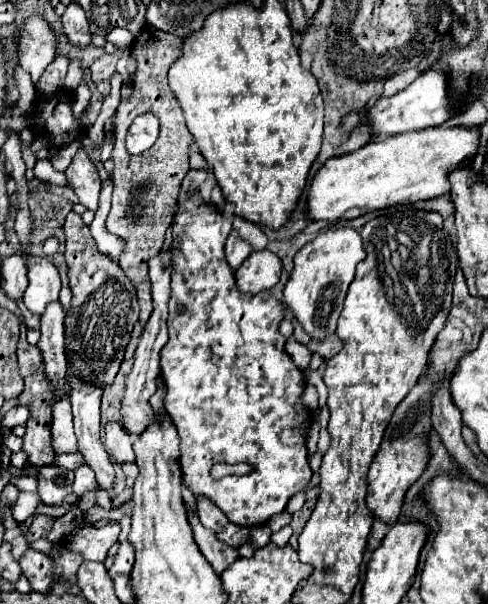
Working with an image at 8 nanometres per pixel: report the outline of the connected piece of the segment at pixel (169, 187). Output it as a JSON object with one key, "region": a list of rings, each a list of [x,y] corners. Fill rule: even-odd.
{"region":[[[143,27],[141,33],[135,37],[133,45],[131,45],[131,55],[135,57],[137,61],[137,71],[133,75],[133,93],[129,99],[125,99],[123,103],[119,103],[117,107],[117,115],[115,115],[115,131],[113,131],[113,153],[111,153],[111,161],[115,163],[113,167],[113,179],[115,179],[115,189],[113,189],[113,207],[111,207],[111,213],[107,217],[107,231],[121,237],[125,241],[125,247],[119,255],[119,267],[125,271],[125,275],[133,281],[135,289],[137,289],[137,299],[139,299],[139,305],[141,305],[141,325],[147,323],[147,315],[151,315],[151,287],[147,283],[147,259],[151,259],[151,255],[157,255],[157,251],[163,247],[163,241],[165,241],[165,231],[177,211],[177,197],[179,197],[179,189],[181,189],[181,181],[183,177],[187,175],[189,171],[189,149],[191,149],[191,133],[187,131],[187,125],[185,125],[185,119],[183,119],[183,111],[179,107],[179,101],[175,99],[173,91],[169,89],[169,83],[167,83],[167,71],[169,67],[183,55],[183,41],[181,39],[175,39],[175,35],[167,35],[167,33],[153,33],[153,29],[149,31],[149,27]],[[141,113],[153,113],[157,119],[159,119],[159,137],[155,141],[155,145],[151,149],[147,149],[145,153],[141,155],[131,155],[127,153],[125,149],[125,135],[127,135],[127,129],[129,125],[133,123],[133,119]],[[139,183],[147,183],[147,191],[143,193],[143,213],[141,213],[141,221],[137,225],[131,225],[129,219],[125,217],[125,205],[127,205],[127,199],[129,195],[137,189]]]}

